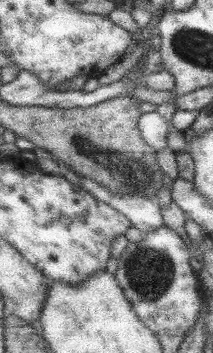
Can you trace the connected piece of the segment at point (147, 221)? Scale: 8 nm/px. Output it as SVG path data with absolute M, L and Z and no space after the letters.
M82 177L79 178L79 184L96 200L123 214L129 220L131 227L145 235L163 225L161 211L154 199L145 199L145 197L133 193L113 195L107 187L101 187L101 185Z

